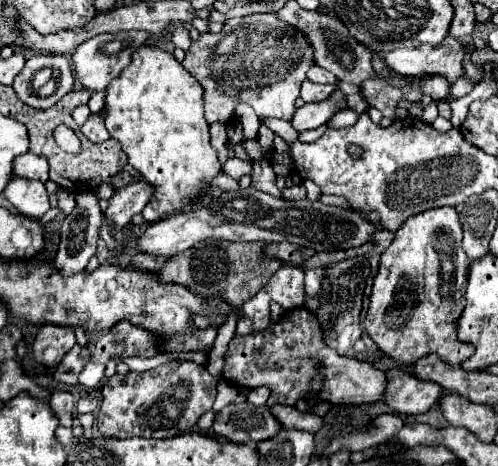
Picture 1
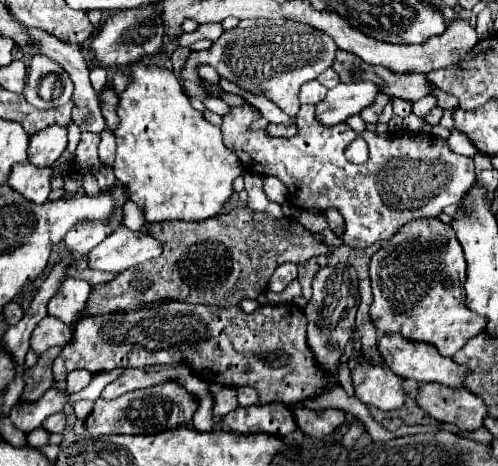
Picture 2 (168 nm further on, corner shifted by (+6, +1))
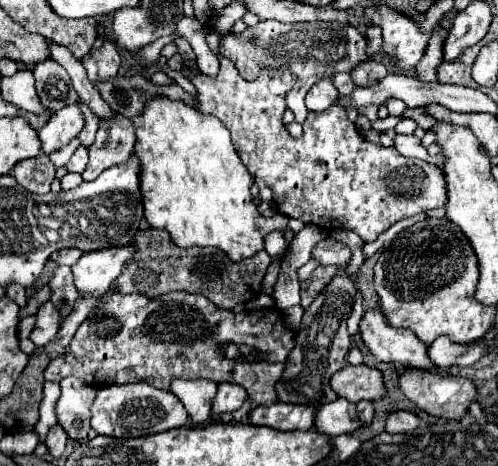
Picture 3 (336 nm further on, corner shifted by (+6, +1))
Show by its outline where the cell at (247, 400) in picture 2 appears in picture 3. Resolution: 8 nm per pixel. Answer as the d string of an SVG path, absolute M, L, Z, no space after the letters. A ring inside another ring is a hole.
M218 384L218 392L212 400L212 412L210 418L216 418L224 412L236 412L242 402L246 400L246 390L242 390L242 386L234 386L234 384Z

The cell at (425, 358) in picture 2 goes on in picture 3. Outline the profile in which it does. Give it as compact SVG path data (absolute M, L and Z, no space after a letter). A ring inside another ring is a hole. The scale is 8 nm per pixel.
M380 306L364 312L360 320L360 338L378 360L398 362L404 368L434 370L426 354L426 344L420 342L412 330L392 328Z

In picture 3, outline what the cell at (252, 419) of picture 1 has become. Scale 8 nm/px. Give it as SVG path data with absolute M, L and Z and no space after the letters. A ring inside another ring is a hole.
M274 402L270 406L256 406L248 420L256 426L268 426L276 430L312 430L316 418L314 406L298 406L298 404L280 404Z

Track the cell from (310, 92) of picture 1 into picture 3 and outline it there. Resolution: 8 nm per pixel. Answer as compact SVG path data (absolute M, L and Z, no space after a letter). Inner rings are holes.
M326 78L326 80L316 82L316 84L310 88L310 92L308 92L308 96L306 96L306 106L308 106L308 110L312 110L312 112L322 112L322 110L330 108L338 96L340 96L340 94L338 94L336 86L332 84L332 78Z

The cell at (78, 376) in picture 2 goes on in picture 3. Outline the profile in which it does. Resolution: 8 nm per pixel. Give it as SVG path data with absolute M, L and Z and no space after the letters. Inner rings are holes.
M66 376L60 380L60 398L56 402L58 424L74 442L86 442L90 432L90 406L96 398L96 388L80 378Z

